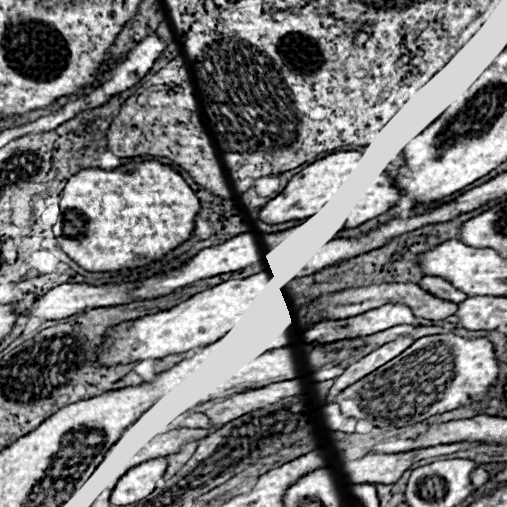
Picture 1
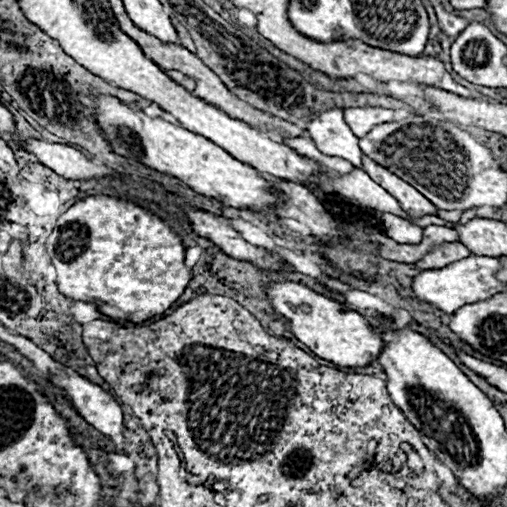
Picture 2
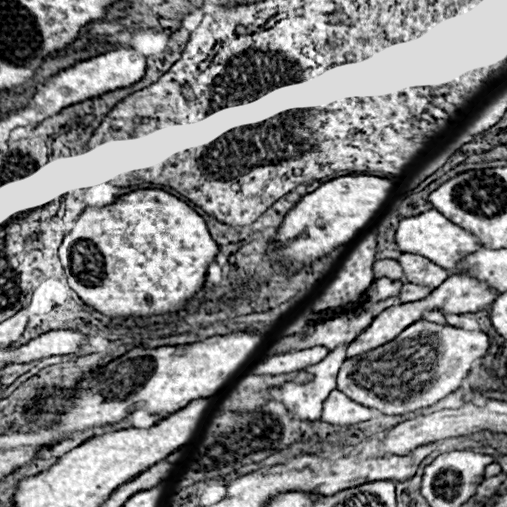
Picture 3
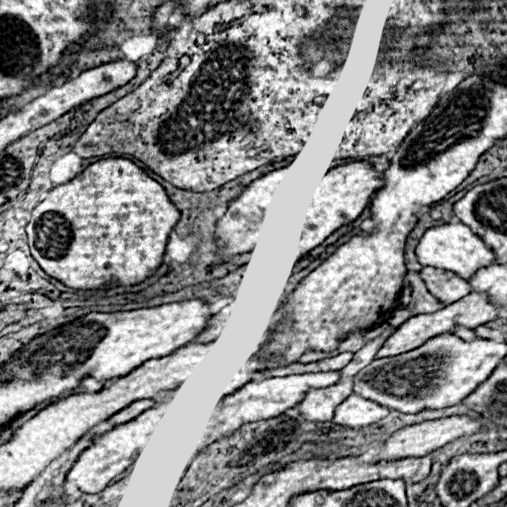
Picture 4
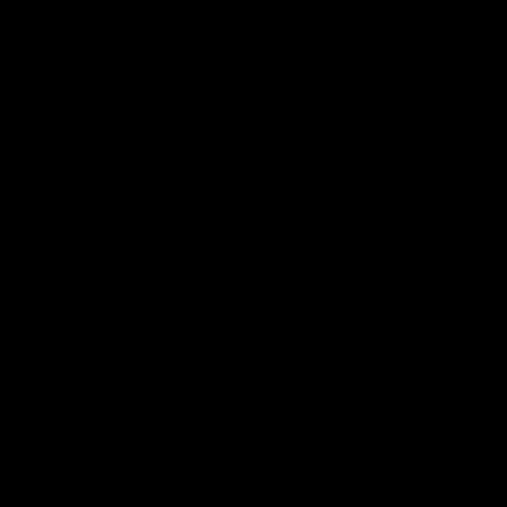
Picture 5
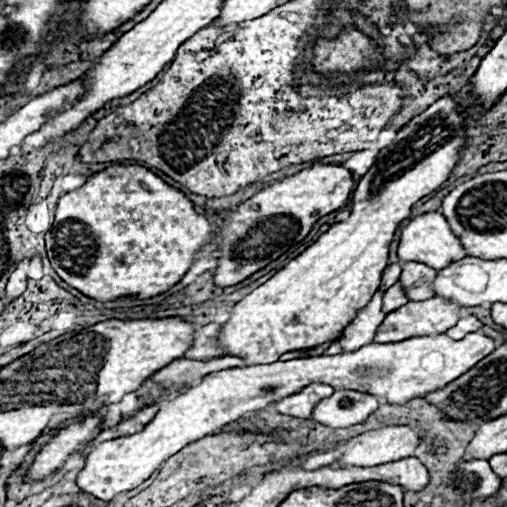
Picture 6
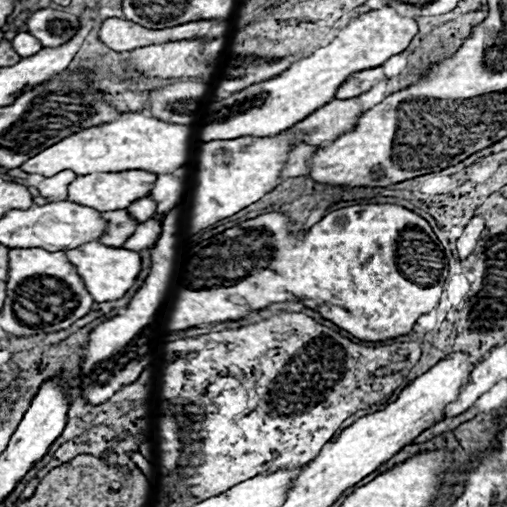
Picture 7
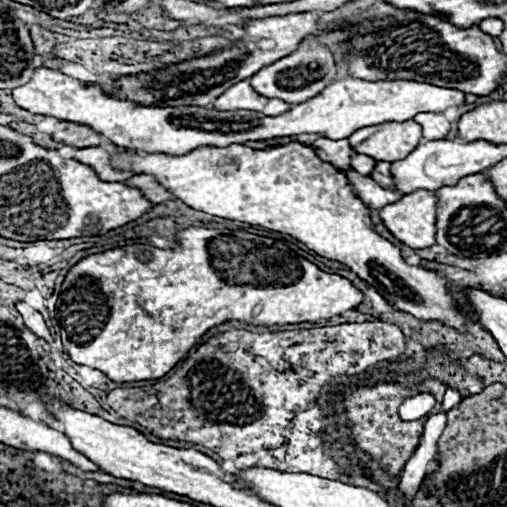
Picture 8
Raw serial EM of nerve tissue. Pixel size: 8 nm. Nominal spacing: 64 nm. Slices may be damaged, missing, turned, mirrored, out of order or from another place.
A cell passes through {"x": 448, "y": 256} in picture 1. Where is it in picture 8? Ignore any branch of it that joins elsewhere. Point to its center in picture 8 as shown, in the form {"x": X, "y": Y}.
{"x": 412, "y": 219}

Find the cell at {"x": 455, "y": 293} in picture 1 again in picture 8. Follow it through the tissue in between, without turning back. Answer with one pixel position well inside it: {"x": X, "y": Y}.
{"x": 382, "y": 173}

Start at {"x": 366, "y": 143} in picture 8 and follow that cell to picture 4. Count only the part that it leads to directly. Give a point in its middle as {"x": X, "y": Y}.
{"x": 473, "y": 311}

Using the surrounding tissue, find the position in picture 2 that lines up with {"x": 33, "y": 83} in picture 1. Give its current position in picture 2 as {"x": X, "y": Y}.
{"x": 8, "y": 381}

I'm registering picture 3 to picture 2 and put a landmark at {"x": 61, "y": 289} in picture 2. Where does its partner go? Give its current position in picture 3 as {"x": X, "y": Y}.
{"x": 83, "y": 212}

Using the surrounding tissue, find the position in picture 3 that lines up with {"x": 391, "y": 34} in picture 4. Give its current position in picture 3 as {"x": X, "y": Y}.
{"x": 391, "y": 25}

